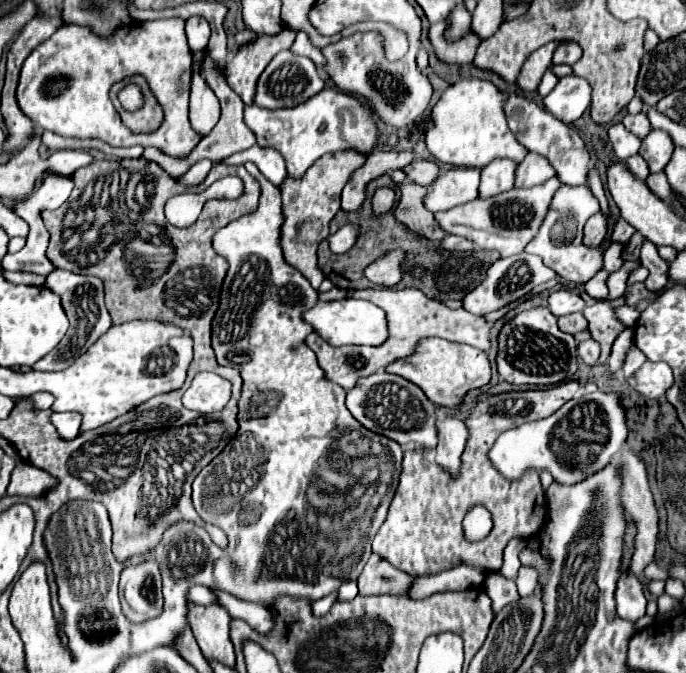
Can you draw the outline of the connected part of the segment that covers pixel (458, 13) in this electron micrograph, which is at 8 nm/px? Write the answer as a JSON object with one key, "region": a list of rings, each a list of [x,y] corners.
{"region":[[[458,4],[450,16],[446,18],[446,32],[444,32],[444,38],[448,42],[454,42],[454,40],[460,40],[460,36],[468,34],[472,30],[472,14],[466,10],[466,4]]]}

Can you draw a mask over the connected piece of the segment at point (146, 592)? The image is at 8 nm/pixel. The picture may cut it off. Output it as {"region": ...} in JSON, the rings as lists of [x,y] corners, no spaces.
{"region":[[[152,554],[142,564],[122,570],[120,602],[132,622],[144,622],[162,612],[162,576]]]}

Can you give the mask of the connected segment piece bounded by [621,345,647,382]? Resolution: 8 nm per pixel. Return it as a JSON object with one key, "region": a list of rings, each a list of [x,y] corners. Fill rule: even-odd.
{"region":[[[635,345],[629,348],[626,358],[621,372],[625,375],[627,381],[631,382],[633,375],[643,365],[647,358]]]}

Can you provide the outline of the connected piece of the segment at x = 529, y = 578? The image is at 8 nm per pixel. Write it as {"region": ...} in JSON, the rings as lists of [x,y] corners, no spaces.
{"region":[[[520,566],[516,576],[516,586],[520,597],[532,596],[536,590],[536,570],[528,566]]]}

